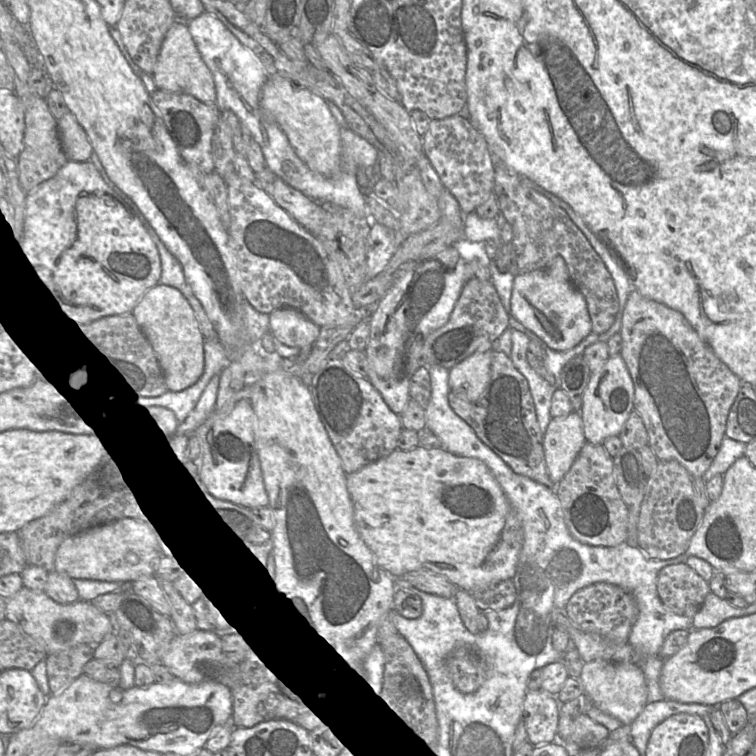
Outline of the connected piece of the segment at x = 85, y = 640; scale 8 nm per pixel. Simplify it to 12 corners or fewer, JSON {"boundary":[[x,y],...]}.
{"boundary":[[22,587],[6,619],[47,655],[96,646],[113,632],[91,601],[59,604]]}

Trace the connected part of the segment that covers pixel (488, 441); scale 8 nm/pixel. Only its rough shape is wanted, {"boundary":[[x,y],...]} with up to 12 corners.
{"boundary":[[493,350],[477,401],[448,402],[515,473],[548,487],[528,382]]}

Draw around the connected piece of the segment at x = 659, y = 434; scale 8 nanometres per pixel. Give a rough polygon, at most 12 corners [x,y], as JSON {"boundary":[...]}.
{"boundary":[[632,289],[619,333],[659,461],[702,477],[743,381]]}

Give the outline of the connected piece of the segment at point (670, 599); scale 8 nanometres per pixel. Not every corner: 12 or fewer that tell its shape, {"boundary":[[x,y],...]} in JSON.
{"boundary":[[688,565],[660,570],[657,592],[670,612],[693,618],[711,590]]}

